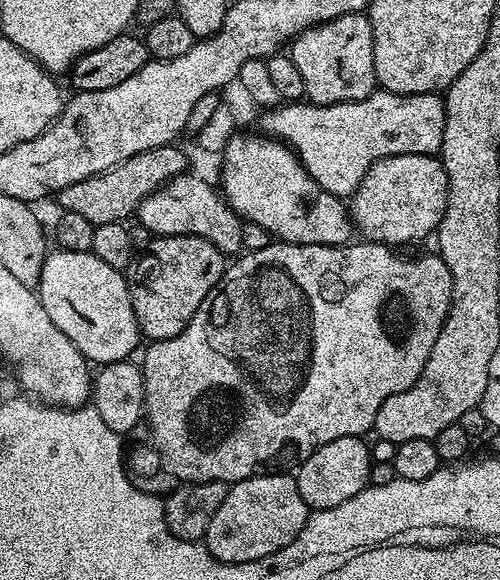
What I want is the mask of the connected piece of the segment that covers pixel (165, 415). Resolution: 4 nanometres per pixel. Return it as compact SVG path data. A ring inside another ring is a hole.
M274 240L271 241L268 248L260 248L259 250L243 253L241 256L235 257L227 265L224 276L216 284L216 288L212 288L212 292L208 292L208 296L204 296L204 304L200 304L200 308L196 308L196 316L192 316L192 320L186 325L184 332L180 332L174 338L165 338L159 342L151 341L146 346L146 355L142 363L140 363L143 374L143 392L149 393L150 422L153 423L158 446L162 446L162 458L166 458L166 466L170 466L170 470L174 470L174 474L180 474L185 477L188 484L201 483L202 474L206 474L206 470L202 470L202 466L222 466L222 482L233 484L245 478L253 478L255 474L269 474L270 472L266 469L266 466L272 472L281 471L283 468L297 467L298 465L294 458L298 458L303 462L313 450L328 444L332 440L340 440L340 436L357 438L365 435L365 430L369 431L373 427L376 420L376 412L380 412L380 404L384 404L384 400L388 400L388 396L396 396L396 392L404 392L408 388L412 388L412 384L416 384L420 372L424 372L424 364L428 364L428 356L432 356L432 344L436 344L436 336L440 336L440 328L444 328L444 320L450 315L452 272L448 272L448 264L444 264L441 256L434 252L424 255L423 258L401 258L398 255L401 253L397 249L383 246L381 242L368 242L365 240L356 242L345 246L321 246L320 244L296 244L295 242Z

